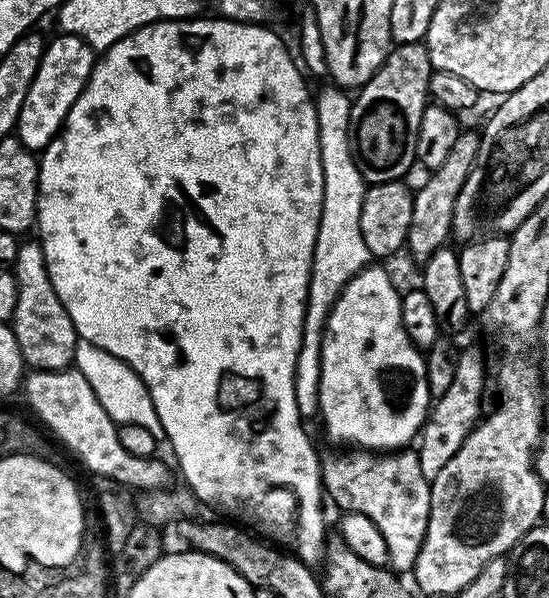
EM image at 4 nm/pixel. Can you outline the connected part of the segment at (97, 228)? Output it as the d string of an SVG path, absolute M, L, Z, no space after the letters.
M191 18L188 20L158 20L143 28L137 28L132 34L120 38L113 46L106 49L94 61L94 69L72 110L68 110L66 122L61 132L54 137L54 141L47 148L42 149L38 162L38 218L36 221L37 243L42 245L42 253L46 259L46 269L50 275L52 286L64 306L68 310L68 318L72 318L72 326L78 332L79 340L92 342L92 346L100 346L108 350L120 362L127 364L131 370L144 382L148 394L152 398L152 406L156 406L156 414L160 414L160 426L164 426L164 434L174 456L178 459L178 468L186 479L185 487L192 493L195 501L215 508L223 517L253 530L259 537L273 542L278 546L285 546L303 563L318 566L323 563L328 535L326 536L326 516L322 513L324 489L322 487L322 466L320 452L314 449L310 436L306 433L307 426L297 410L296 386L294 376L297 374L297 356L300 354L302 327L305 322L306 297L309 294L309 278L313 264L313 250L316 246L317 230L321 222L322 203L324 202L324 169L321 165L320 138L318 137L317 110L312 90L306 85L303 69L299 61L290 57L288 49L282 45L282 40L273 32L273 27L260 24L241 24L235 20L202 20Z

